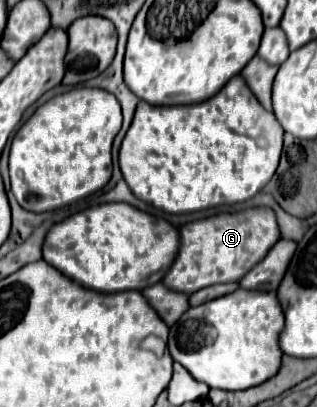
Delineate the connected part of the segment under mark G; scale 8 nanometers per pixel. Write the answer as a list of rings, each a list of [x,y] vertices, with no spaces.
[[[267,207],[241,213],[221,213],[179,227],[179,251],[161,283],[179,293],[195,293],[215,283],[239,281],[279,241],[275,213]]]

